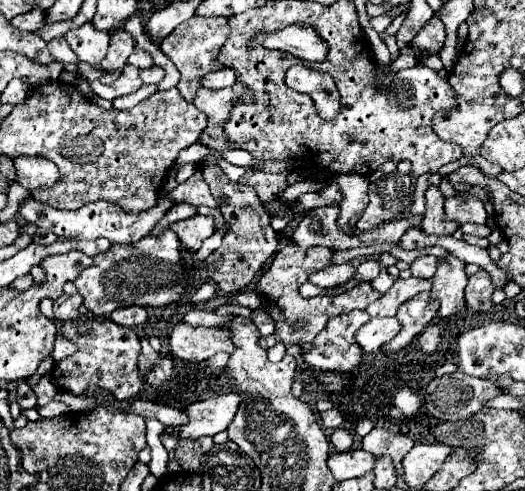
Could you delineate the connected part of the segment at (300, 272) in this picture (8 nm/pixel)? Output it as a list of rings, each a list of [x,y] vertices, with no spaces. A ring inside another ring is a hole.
[[[292,241],[282,245],[282,249],[276,253],[270,269],[260,277],[260,281],[256,285],[256,291],[264,299],[272,299],[276,303],[276,307],[284,313],[286,321],[276,323],[274,335],[260,338],[260,345],[262,347],[270,348],[277,342],[283,342],[285,345],[298,344],[300,341],[311,343],[314,340],[315,333],[320,332],[320,329],[328,323],[330,315],[336,317],[336,315],[342,315],[342,313],[348,313],[348,311],[354,311],[354,309],[366,309],[372,301],[376,301],[380,297],[380,293],[374,291],[370,283],[358,283],[356,287],[352,287],[350,291],[346,291],[342,295],[324,295],[324,297],[312,297],[312,299],[300,297],[298,287],[308,279],[310,271],[318,271],[318,269],[328,267],[328,265],[330,265],[330,249],[326,249],[326,247],[302,249],[302,247],[294,245]],[[299,320],[314,324],[311,326],[307,325],[305,329],[294,330],[294,323]]]

